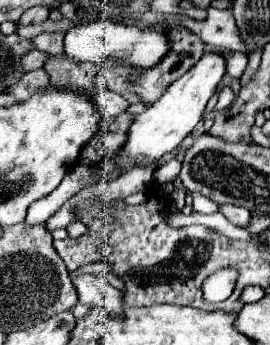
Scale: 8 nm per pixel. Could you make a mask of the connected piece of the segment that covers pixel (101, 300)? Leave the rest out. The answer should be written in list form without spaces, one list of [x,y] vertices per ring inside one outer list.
[[[97,275],[73,277],[73,285],[79,293],[79,303],[89,307],[103,307],[111,313],[121,313],[121,293]]]

